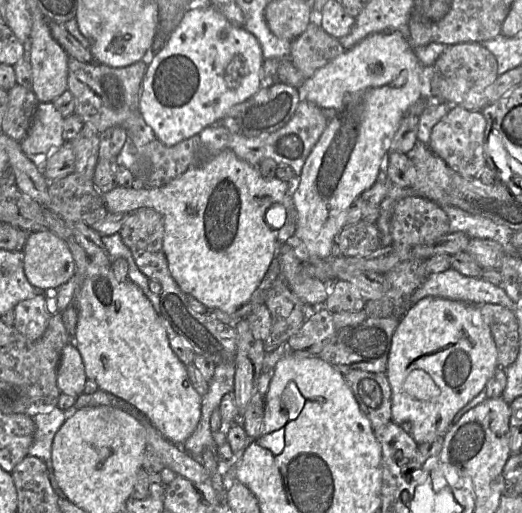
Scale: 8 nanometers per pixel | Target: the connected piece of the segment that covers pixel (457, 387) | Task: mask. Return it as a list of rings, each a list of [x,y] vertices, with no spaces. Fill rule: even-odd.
[[[431,296],[422,298],[399,320],[391,341],[386,375],[391,387],[392,422],[408,433],[417,445],[443,438],[453,425],[455,415],[484,390],[498,367],[496,345],[478,304]],[[414,370],[424,371],[432,378],[440,390],[437,397],[418,400],[404,391],[404,381]]]

